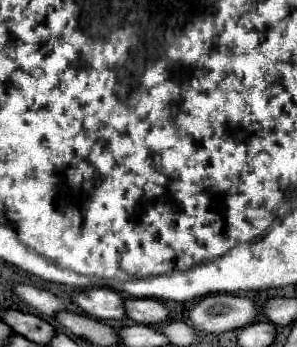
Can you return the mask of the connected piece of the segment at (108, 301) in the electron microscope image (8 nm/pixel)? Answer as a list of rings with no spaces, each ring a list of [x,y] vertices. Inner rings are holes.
[[[94,287],[88,291],[80,291],[74,295],[74,301],[80,305],[80,309],[94,317],[94,319],[126,319],[126,305],[120,293],[108,289],[108,287]]]

